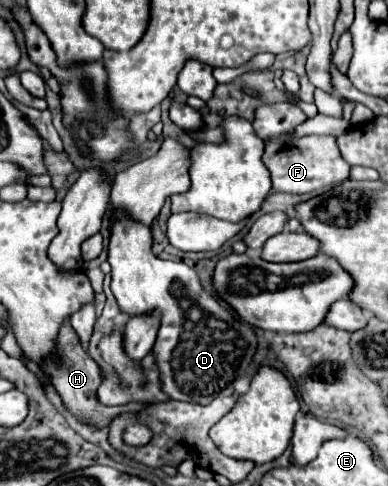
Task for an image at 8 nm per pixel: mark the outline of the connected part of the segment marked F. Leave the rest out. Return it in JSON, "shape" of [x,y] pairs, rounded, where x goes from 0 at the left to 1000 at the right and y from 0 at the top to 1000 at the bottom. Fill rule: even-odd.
{"shape":[[[680,212],[655,233],[655,270],[686,298],[675,331],[701,360],[701,389],[716,397],[799,397],[897,368],[902,340],[881,327],[861,278],[758,282],[758,265],[784,249],[789,237],[753,212]]]}

